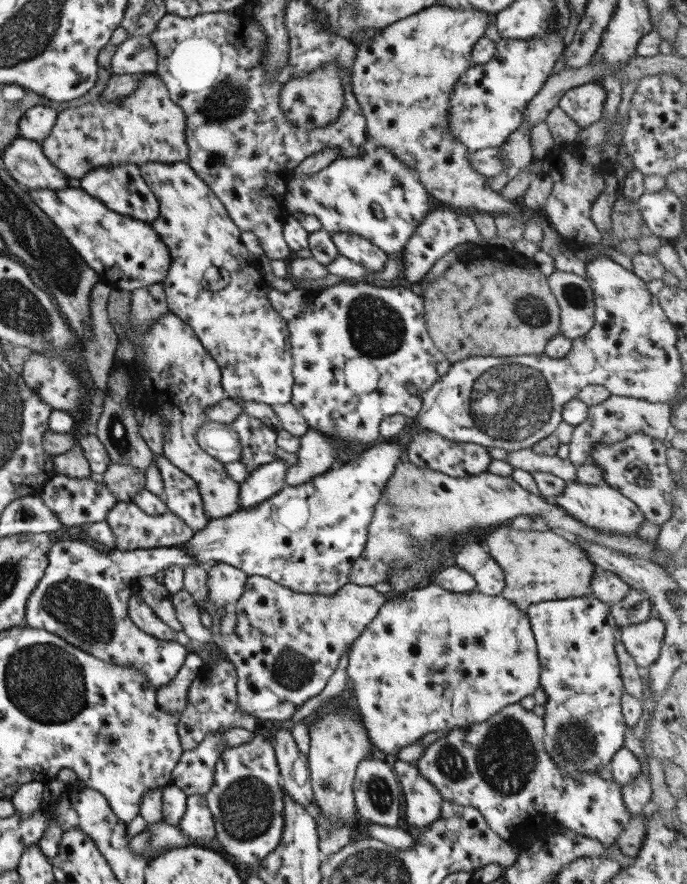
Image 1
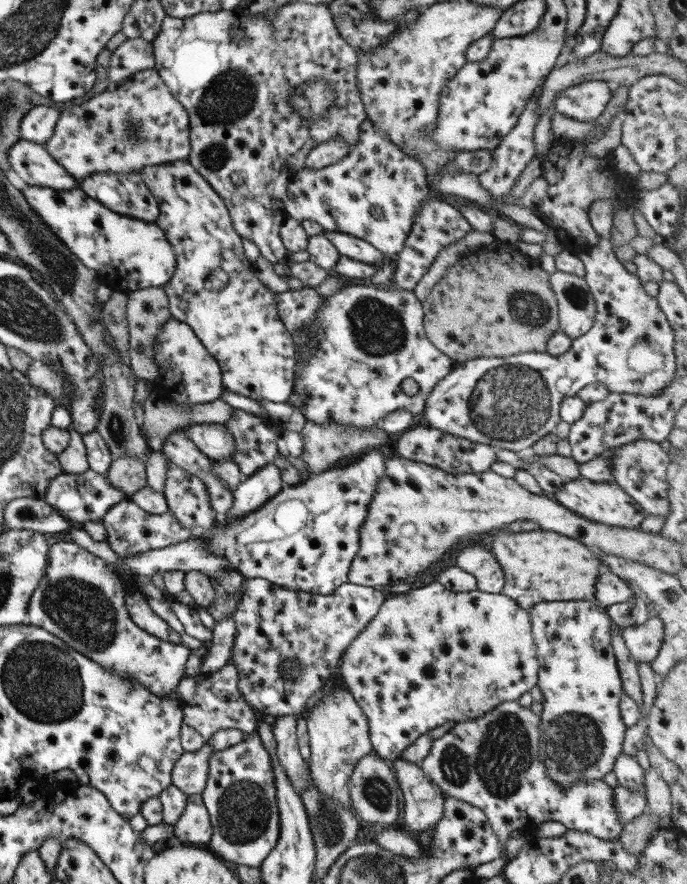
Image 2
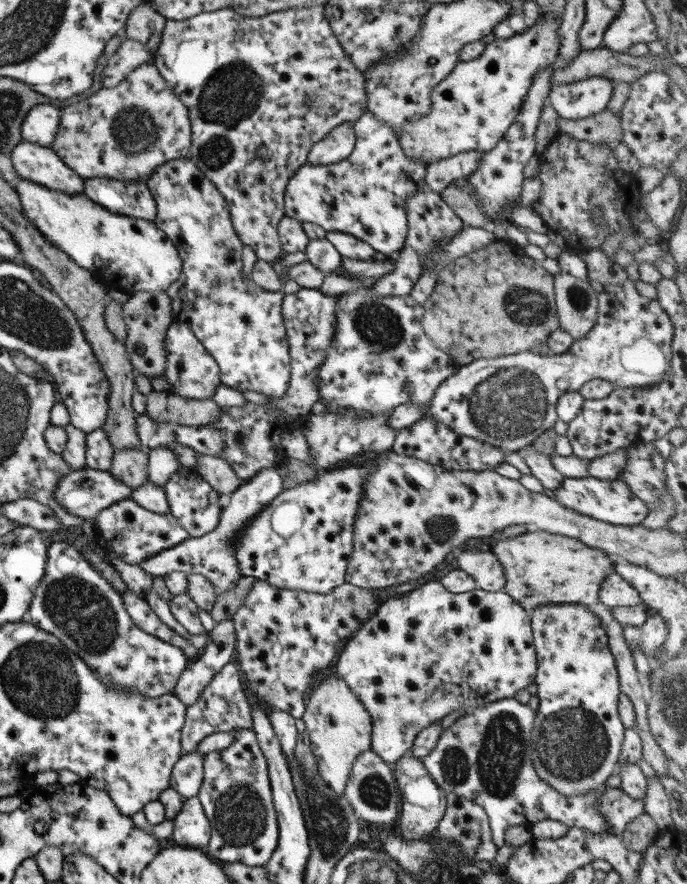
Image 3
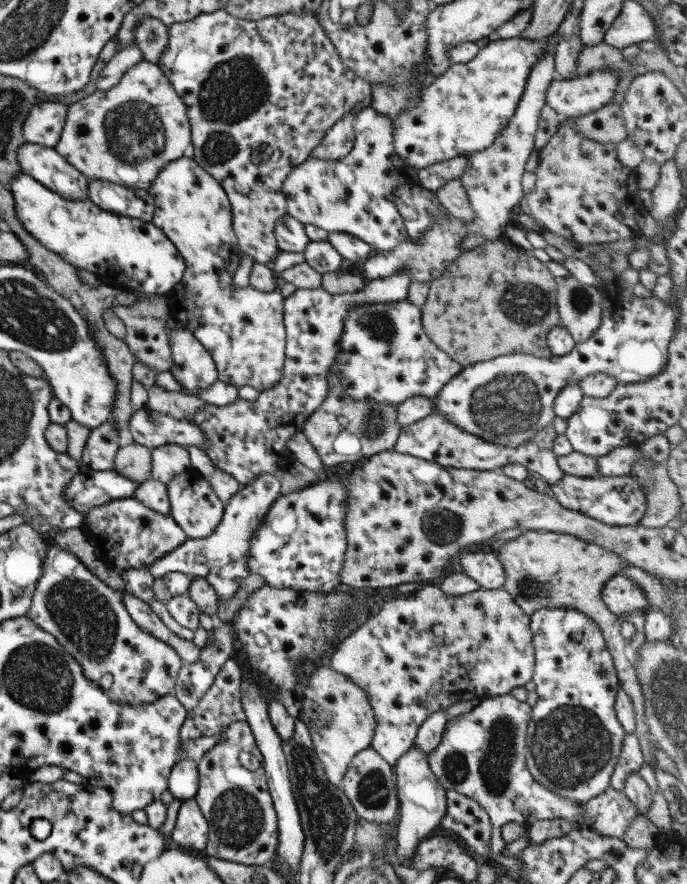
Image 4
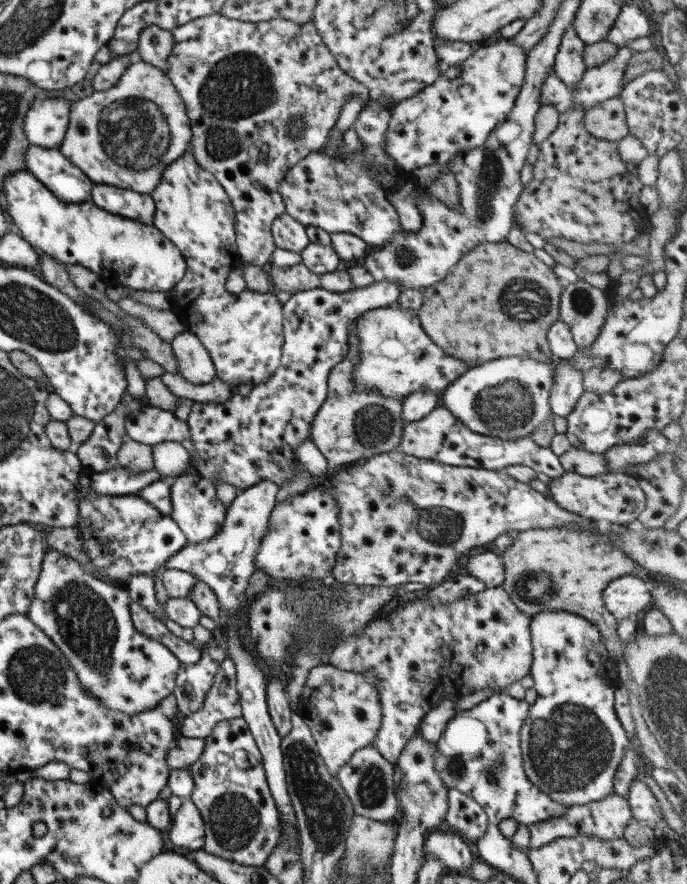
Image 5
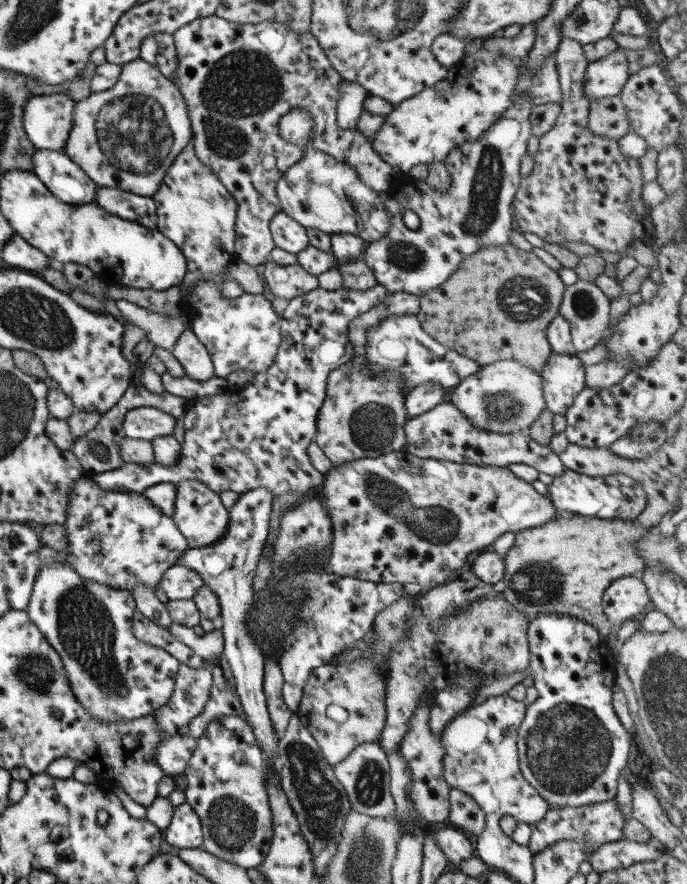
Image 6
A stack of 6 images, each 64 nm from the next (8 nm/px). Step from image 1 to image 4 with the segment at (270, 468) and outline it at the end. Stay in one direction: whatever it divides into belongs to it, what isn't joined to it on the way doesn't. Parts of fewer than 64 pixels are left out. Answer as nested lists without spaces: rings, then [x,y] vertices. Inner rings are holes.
[[[259,473],[252,482],[243,486],[224,503],[221,521],[212,533],[203,538],[186,538],[180,546],[157,558],[149,565],[148,571],[154,577],[162,577],[167,572],[182,572],[191,578],[200,576],[213,587],[218,600],[229,600],[243,578],[249,574],[244,558],[249,549],[249,539],[261,525],[270,504],[280,496],[279,479],[278,475]]]

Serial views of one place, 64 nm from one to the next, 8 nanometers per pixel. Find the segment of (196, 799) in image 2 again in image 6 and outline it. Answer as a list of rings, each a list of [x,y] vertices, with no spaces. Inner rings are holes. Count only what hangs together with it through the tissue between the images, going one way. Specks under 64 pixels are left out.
[[[186,802],[174,808],[170,823],[164,828],[165,842],[179,849],[199,849],[202,842],[199,817]]]

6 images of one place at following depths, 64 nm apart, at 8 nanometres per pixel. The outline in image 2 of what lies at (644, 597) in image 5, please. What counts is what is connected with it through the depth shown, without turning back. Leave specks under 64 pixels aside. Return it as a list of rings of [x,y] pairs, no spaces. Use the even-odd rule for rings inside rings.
[[[601,565],[599,573],[597,573],[597,579],[595,579],[594,596],[597,603],[608,607],[625,602],[634,594],[624,580]]]

